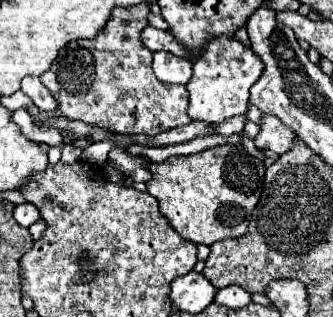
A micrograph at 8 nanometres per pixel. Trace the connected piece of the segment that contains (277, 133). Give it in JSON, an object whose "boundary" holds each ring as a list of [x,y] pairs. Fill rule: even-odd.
{"boundary":[[[264,114],[262,116],[262,124],[260,124],[260,134],[254,140],[256,148],[266,152],[276,152],[276,154],[284,154],[286,150],[290,150],[296,142],[296,134],[292,130],[288,130],[286,126],[282,126],[282,122],[278,118],[274,118],[272,114]]]}

